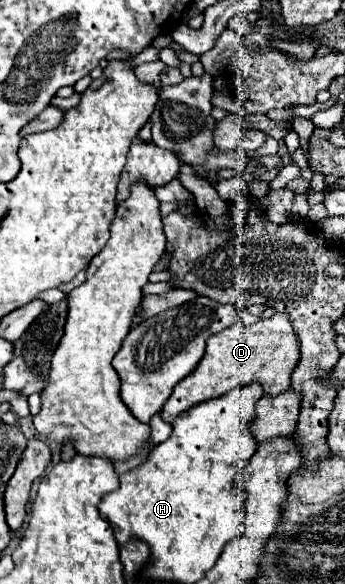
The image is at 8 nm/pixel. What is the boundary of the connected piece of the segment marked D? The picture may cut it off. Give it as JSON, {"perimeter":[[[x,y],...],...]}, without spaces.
{"perimeter":[[[275,312],[271,318],[263,318],[257,324],[245,326],[241,322],[225,328],[215,334],[207,342],[207,350],[197,370],[185,378],[185,382],[177,384],[169,400],[161,410],[161,418],[167,424],[173,424],[177,416],[187,412],[189,408],[207,402],[211,398],[219,398],[239,386],[259,382],[263,386],[263,396],[277,396],[289,388],[289,378],[293,374],[293,366],[299,362],[299,338],[291,326],[287,314]]]}

